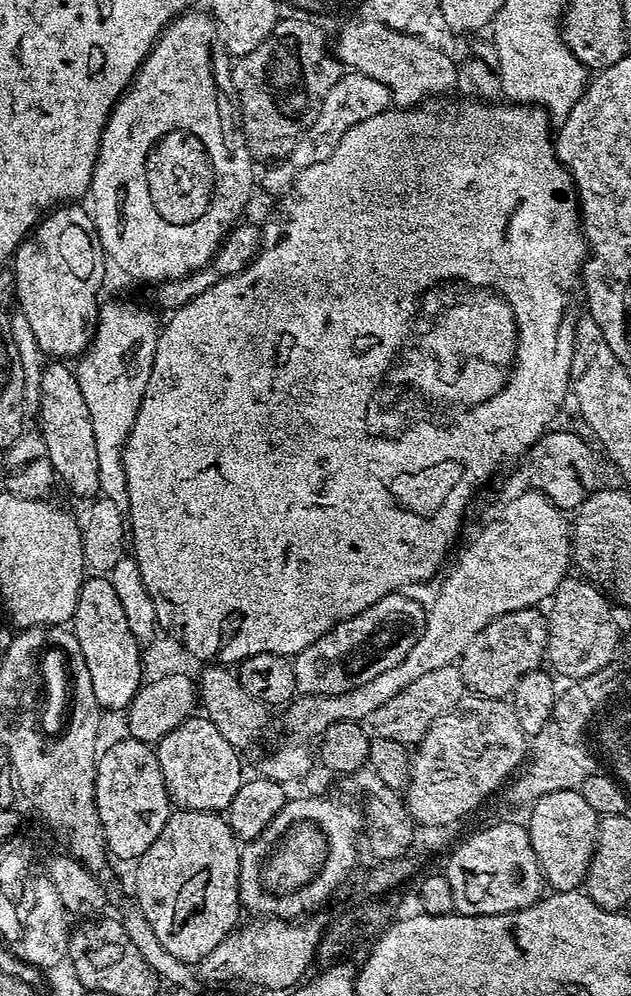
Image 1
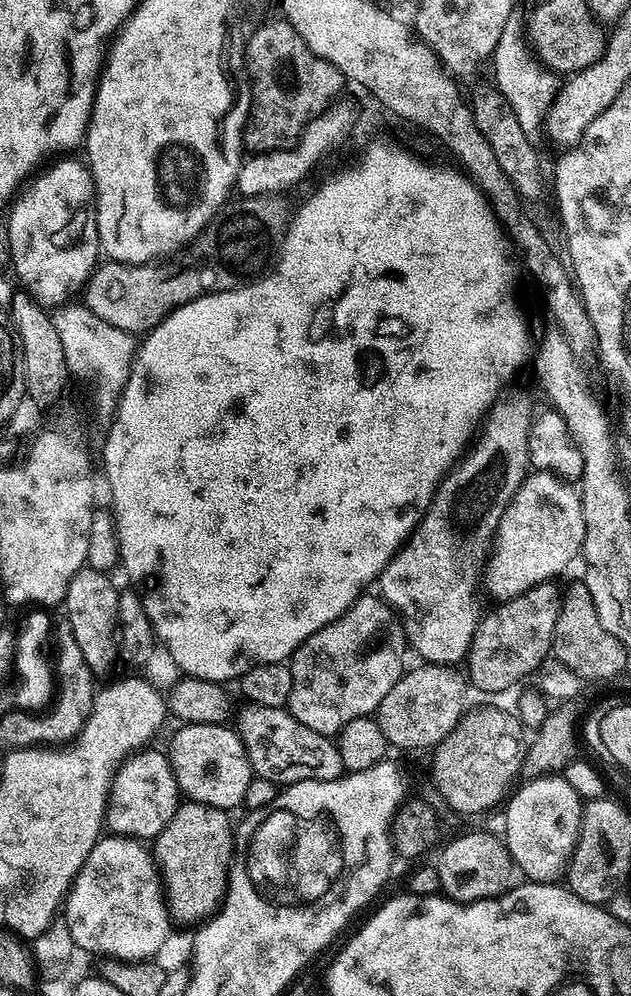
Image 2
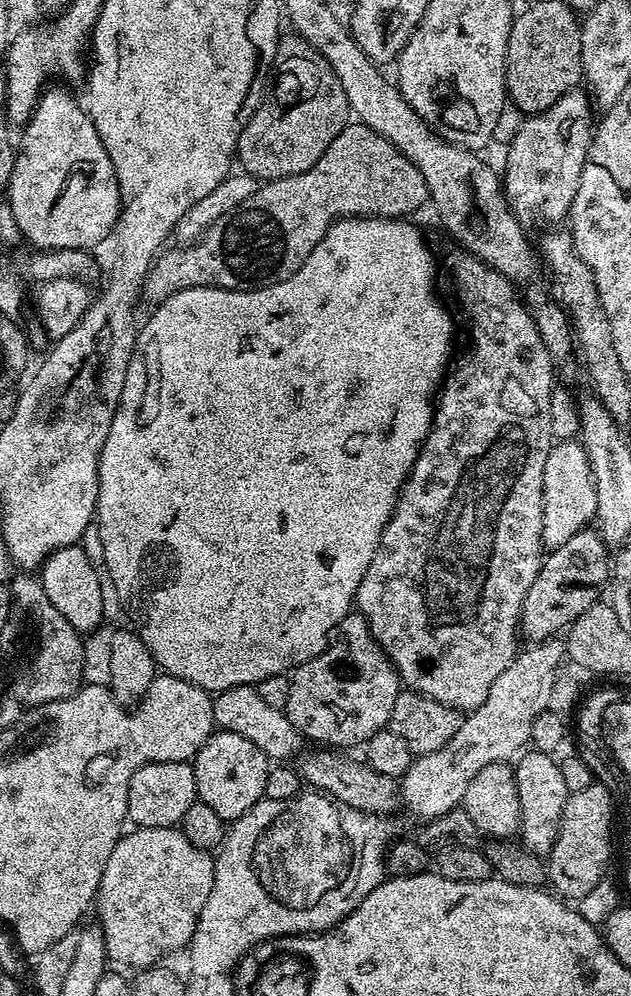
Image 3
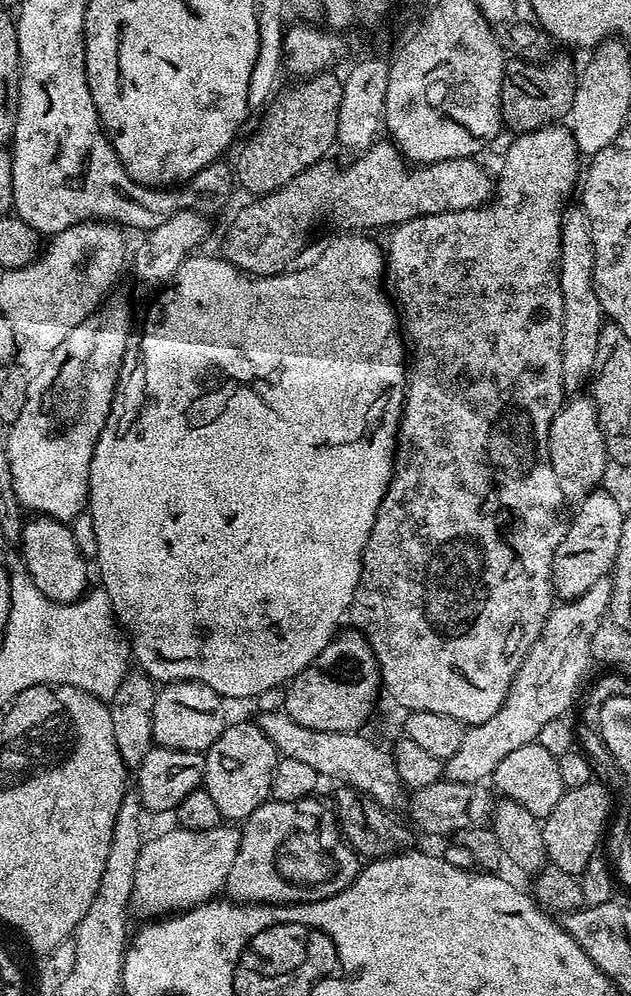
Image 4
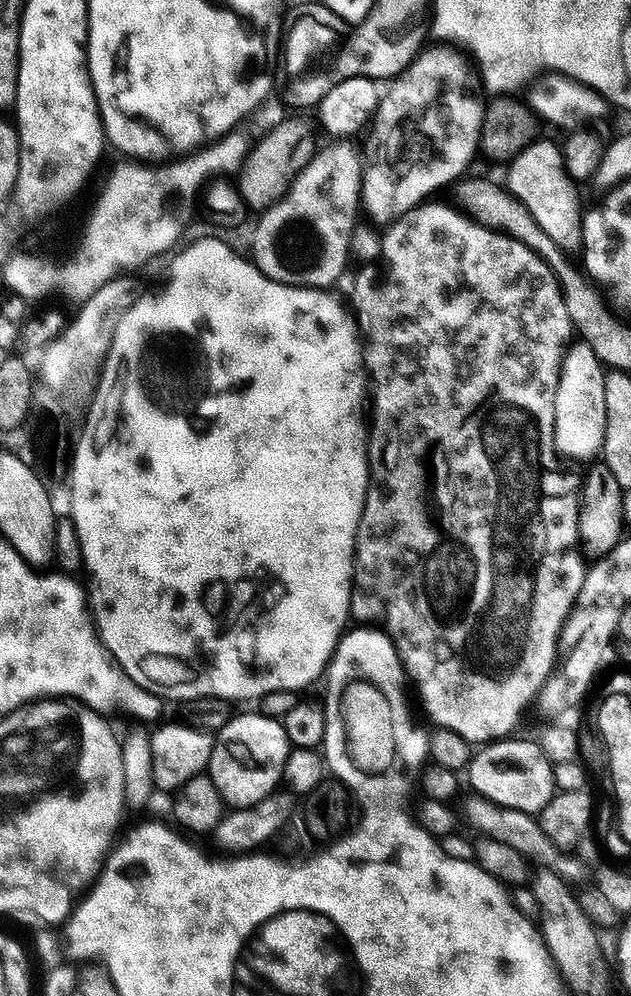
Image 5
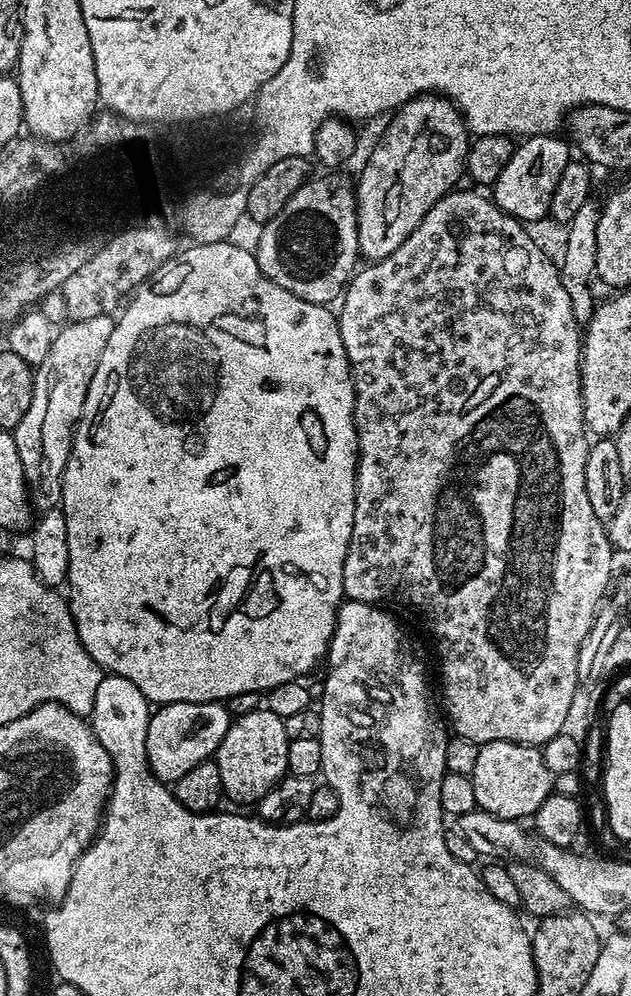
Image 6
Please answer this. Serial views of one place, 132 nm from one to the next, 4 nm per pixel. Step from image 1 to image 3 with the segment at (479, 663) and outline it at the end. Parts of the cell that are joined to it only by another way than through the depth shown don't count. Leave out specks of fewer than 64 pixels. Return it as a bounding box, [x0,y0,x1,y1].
[519,526,610,642]

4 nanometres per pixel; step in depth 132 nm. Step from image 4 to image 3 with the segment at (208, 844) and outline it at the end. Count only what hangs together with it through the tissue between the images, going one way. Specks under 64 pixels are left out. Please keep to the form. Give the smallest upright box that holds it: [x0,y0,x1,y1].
[94,827,215,970]

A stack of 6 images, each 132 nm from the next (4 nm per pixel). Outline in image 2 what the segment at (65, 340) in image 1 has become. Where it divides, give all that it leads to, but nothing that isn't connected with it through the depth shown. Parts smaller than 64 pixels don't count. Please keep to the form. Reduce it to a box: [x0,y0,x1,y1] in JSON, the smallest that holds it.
[8,158,102,306]

